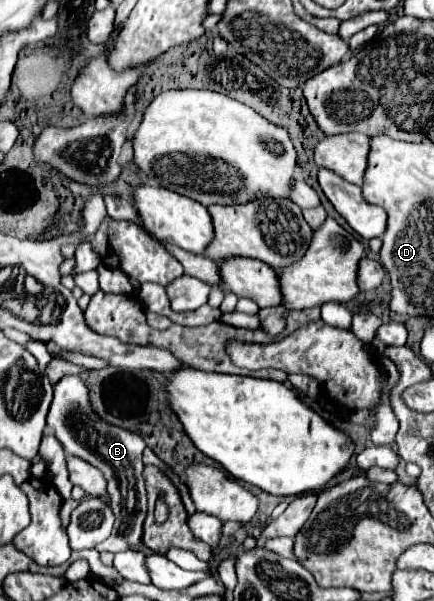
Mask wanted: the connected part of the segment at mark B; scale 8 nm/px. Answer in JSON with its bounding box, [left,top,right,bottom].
[48,377,146,551]

